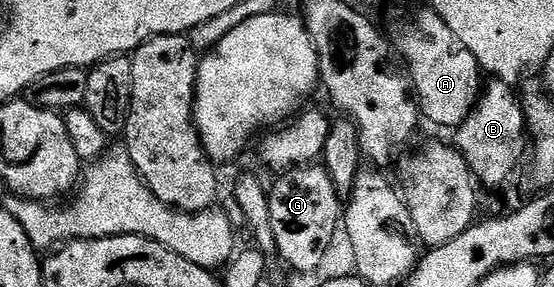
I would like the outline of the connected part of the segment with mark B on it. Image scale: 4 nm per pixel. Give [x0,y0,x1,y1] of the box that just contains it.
[455,80,530,189]

